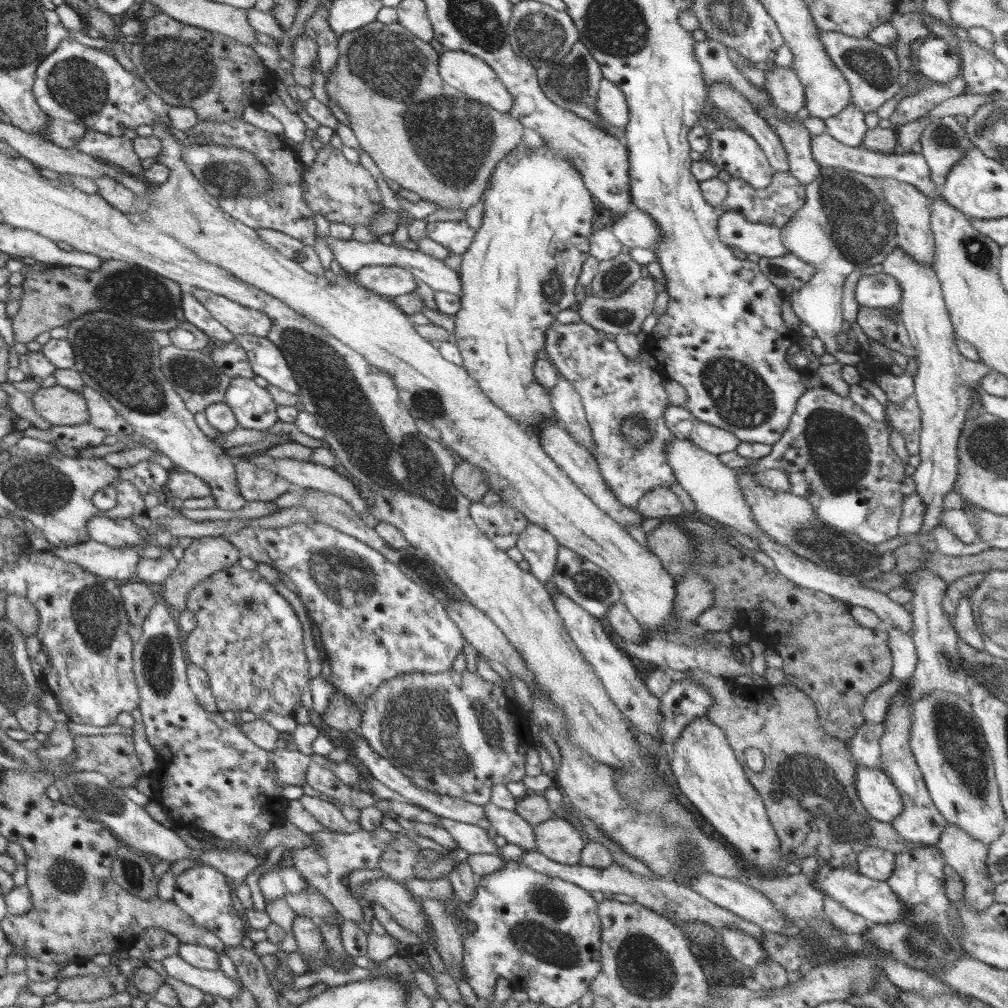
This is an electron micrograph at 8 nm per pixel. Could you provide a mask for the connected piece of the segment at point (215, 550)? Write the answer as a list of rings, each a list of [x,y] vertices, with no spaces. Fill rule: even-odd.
[[[203,536],[202,538],[194,538],[192,544],[184,550],[184,556],[178,561],[178,566],[159,586],[157,597],[165,602],[175,615],[185,612],[188,593],[212,573],[238,564],[240,557],[238,550],[224,537]]]

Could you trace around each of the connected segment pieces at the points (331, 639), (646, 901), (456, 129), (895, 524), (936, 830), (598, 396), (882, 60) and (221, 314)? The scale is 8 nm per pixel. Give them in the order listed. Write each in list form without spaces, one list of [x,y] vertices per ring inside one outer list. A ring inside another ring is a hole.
[[[296,522],[288,526],[279,526],[278,528],[258,528],[256,530],[256,538],[260,548],[268,553],[268,556],[273,560],[276,568],[284,572],[286,576],[291,578],[291,581],[297,586],[298,596],[305,609],[310,616],[310,620],[317,624],[320,629],[320,634],[323,640],[327,659],[330,663],[331,678],[330,682],[336,690],[348,695],[348,698],[355,704],[354,709],[358,709],[361,714],[366,708],[367,700],[375,693],[375,690],[385,680],[390,680],[404,673],[439,673],[446,672],[452,669],[453,662],[456,657],[463,652],[466,639],[460,632],[460,629],[453,623],[453,620],[448,616],[443,604],[431,592],[424,590],[418,583],[410,580],[392,561],[389,561],[383,554],[370,548],[370,546],[360,542],[353,536],[348,536],[344,532],[336,530],[331,526],[312,522]]]
[[[529,850],[528,852],[524,852],[522,858],[519,860],[510,861],[524,863],[528,868],[540,872],[540,874],[564,880],[571,884],[576,884],[576,886],[580,886],[580,888],[586,890],[588,893],[600,891],[603,894],[612,893],[613,895],[628,895],[629,897],[634,898],[638,904],[643,904],[646,908],[651,908],[655,913],[660,913],[662,916],[665,916],[677,927],[683,926],[683,924],[687,924],[687,922],[696,921],[709,924],[718,933],[725,926],[735,926],[735,928],[743,930],[748,936],[757,940],[763,936],[763,930],[758,927],[757,924],[748,922],[748,920],[740,918],[737,914],[734,914],[725,908],[717,907],[714,903],[705,899],[704,896],[692,892],[690,888],[686,888],[683,884],[678,884],[668,877],[644,878],[644,876],[636,876],[636,874],[632,874],[632,872],[614,862],[606,868],[594,868],[583,865],[582,863],[579,863],[578,865],[560,864],[558,861],[550,860],[550,858],[544,856],[544,854],[538,850]]]
[[[374,21],[352,32],[345,32],[337,39],[337,49],[339,57],[338,61],[336,61],[334,71],[332,71],[326,79],[326,94],[328,98],[337,102],[344,109],[350,121],[350,128],[354,131],[360,146],[371,156],[372,160],[374,160],[385,176],[385,179],[394,180],[401,188],[418,193],[421,200],[435,202],[439,204],[441,208],[466,211],[468,208],[478,203],[480,201],[480,196],[482,196],[482,193],[487,189],[487,185],[489,184],[490,177],[496,165],[508,153],[511,153],[513,148],[521,144],[524,130],[522,123],[516,120],[510,113],[498,112],[495,108],[478,102],[470,98],[469,95],[446,84],[438,72],[439,53],[436,52],[430,43],[420,40],[398,22],[384,24]]]
[[[814,386],[808,388],[804,394],[801,394],[796,409],[790,418],[790,424],[785,428],[780,440],[777,440],[772,445],[772,450],[768,453],[768,456],[763,456],[759,459],[753,459],[753,465],[748,467],[751,472],[760,473],[767,468],[774,468],[785,472],[788,475],[791,487],[789,492],[796,496],[801,496],[808,500],[813,506],[813,510],[817,514],[817,517],[825,522],[827,525],[840,529],[841,531],[851,532],[858,535],[864,542],[868,544],[878,545],[884,543],[887,540],[893,539],[899,534],[899,522],[901,517],[901,508],[904,495],[900,493],[900,484],[904,480],[904,466],[905,463],[896,455],[894,449],[890,445],[889,426],[886,421],[877,422],[873,420],[860,406],[856,406],[854,402],[849,398],[842,398],[842,396],[834,393],[825,386]]]
[[[906,688],[900,689],[889,702],[885,719],[882,722],[885,729],[880,737],[880,769],[888,776],[902,799],[902,813],[890,823],[890,826],[905,841],[936,845],[943,833],[946,821],[935,808],[916,760],[910,752],[908,738],[912,719],[913,700],[909,697]]]
[[[556,320],[546,332],[544,348],[547,358],[580,396],[595,444],[593,456],[603,481],[610,487],[615,498],[624,506],[635,508],[640,498],[652,488],[670,487],[677,483],[673,468],[667,463],[665,452],[665,446],[675,438],[663,417],[664,410],[670,406],[665,392],[665,377],[651,369],[650,365],[642,360],[640,353],[636,360],[629,359],[615,341],[599,336],[594,328],[584,322],[565,324]]]
[[[817,30],[827,55],[838,72],[851,86],[851,102],[864,113],[877,112],[884,104],[893,99],[902,87],[900,82],[899,60],[895,51],[872,39],[856,38],[844,33]]]
[[[194,286],[188,292],[235,338],[240,335],[266,337],[272,329],[272,319],[258,310],[246,308],[224,296]]]

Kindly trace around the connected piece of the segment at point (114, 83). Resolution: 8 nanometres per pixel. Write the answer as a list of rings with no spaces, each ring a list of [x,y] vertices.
[[[71,37],[60,42],[37,66],[33,93],[38,106],[50,119],[81,122],[105,135],[122,136],[125,128],[136,130],[144,124],[153,126],[156,121],[169,124],[170,105],[154,94],[140,77],[126,71],[104,49],[81,44]]]

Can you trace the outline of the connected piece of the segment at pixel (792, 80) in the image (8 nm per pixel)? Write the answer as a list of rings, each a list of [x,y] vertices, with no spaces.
[[[774,65],[774,68],[766,73],[763,88],[769,94],[771,102],[782,111],[796,114],[805,106],[803,84],[791,68],[780,68]]]

